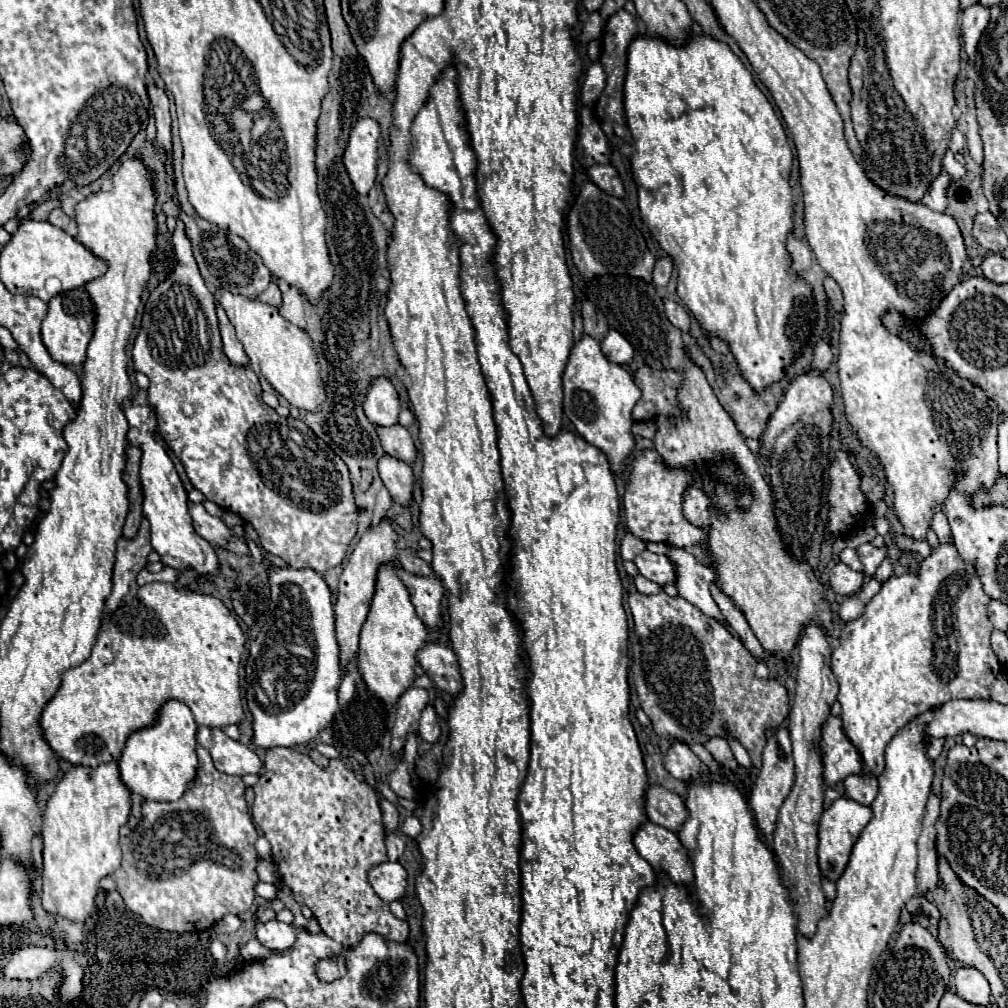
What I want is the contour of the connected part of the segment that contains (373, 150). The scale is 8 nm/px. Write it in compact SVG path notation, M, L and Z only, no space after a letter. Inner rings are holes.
M368 117L360 119L350 133L348 149L344 153L344 165L360 195L368 195L368 191L376 183L378 139L380 127L374 119Z

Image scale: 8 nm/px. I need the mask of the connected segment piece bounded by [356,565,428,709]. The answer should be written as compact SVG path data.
M384 565L378 573L376 593L370 605L368 619L360 633L360 649L358 649L358 669L362 673L362 681L368 691L378 697L386 709L396 707L400 695L414 681L414 665L416 655L424 647L428 631L424 623L416 617L416 611L410 603L410 595L404 583L396 577L396 569L400 565Z

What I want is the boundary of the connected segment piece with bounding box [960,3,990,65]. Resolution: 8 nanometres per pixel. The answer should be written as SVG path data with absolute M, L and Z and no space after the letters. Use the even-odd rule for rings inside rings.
M980 3L968 7L962 11L960 17L960 27L962 27L962 39L964 39L964 51L966 51L966 59L970 65L974 65L974 57L976 57L976 47L978 47L978 39L982 35L982 31L988 25L988 17L990 11L988 7L982 7Z

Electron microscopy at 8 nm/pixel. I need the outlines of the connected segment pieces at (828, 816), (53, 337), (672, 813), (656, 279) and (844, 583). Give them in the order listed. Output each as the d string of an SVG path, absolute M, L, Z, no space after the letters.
M840 797L828 809L824 809L824 813L818 821L818 863L820 863L820 871L826 879L836 881L840 877L840 873L846 869L852 845L856 843L858 835L862 833L862 829L868 825L870 819L872 819L870 807L860 805L846 797Z
M84 287L52 297L48 303L48 315L42 321L42 341L44 341L50 357L64 365L84 363L86 347L94 333L94 319L96 319L96 309Z
M652 785L646 791L646 811L652 823L662 825L674 833L680 831L680 827L684 825L688 811L684 807L684 801L680 795L660 787L660 785Z
M670 257L658 259L656 265L654 265L652 283L654 283L656 287L666 287L666 283L670 281L670 273L672 273L672 259L670 259Z
M836 563L832 569L830 569L830 589L836 593L836 595L842 595L842 597L848 597L856 591L860 591L864 583L864 575L858 573L858 571L852 571L848 565L844 563Z

